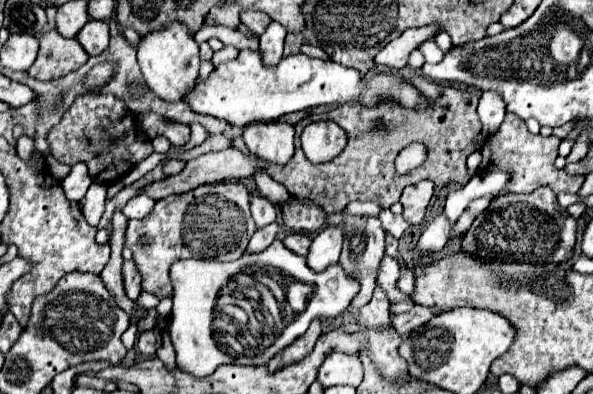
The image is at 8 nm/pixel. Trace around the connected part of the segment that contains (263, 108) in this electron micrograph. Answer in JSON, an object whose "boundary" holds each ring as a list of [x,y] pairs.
{"boundary":[[[241,51],[239,57],[231,63],[219,65],[207,81],[197,79],[193,93],[185,95],[185,101],[193,111],[225,119],[231,125],[247,127],[257,121],[275,121],[281,115],[303,111],[317,105],[345,105],[357,103],[359,107],[379,107],[381,103],[395,103],[407,111],[429,111],[433,101],[423,95],[413,83],[405,81],[399,73],[393,71],[375,71],[361,75],[357,69],[347,69],[333,61],[311,59],[303,53],[283,57],[277,67],[263,67],[259,51]]]}

